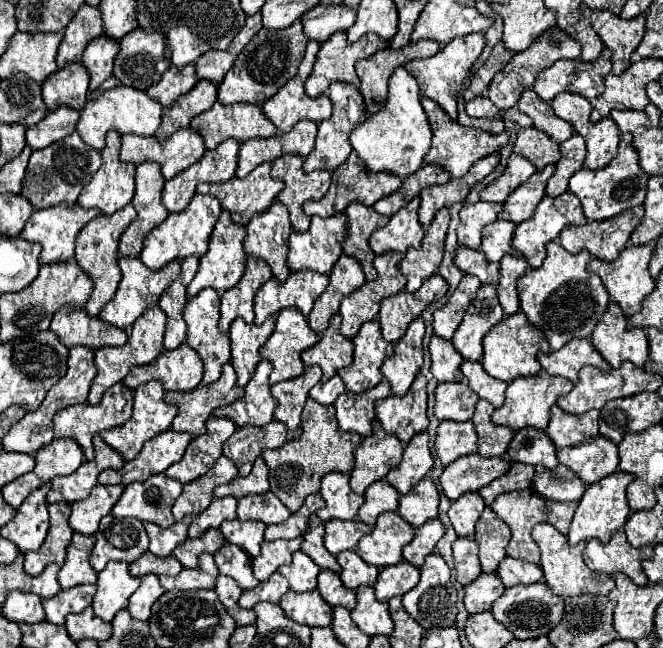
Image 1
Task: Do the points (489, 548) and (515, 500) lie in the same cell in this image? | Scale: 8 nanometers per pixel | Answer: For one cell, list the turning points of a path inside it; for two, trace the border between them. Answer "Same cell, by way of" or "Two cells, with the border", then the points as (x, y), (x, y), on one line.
Two cells, with the border (490, 506), (496, 512), (496, 515), (502, 521), (505, 521), (506, 525), (511, 529), (511, 539), (506, 547), (507, 556)

